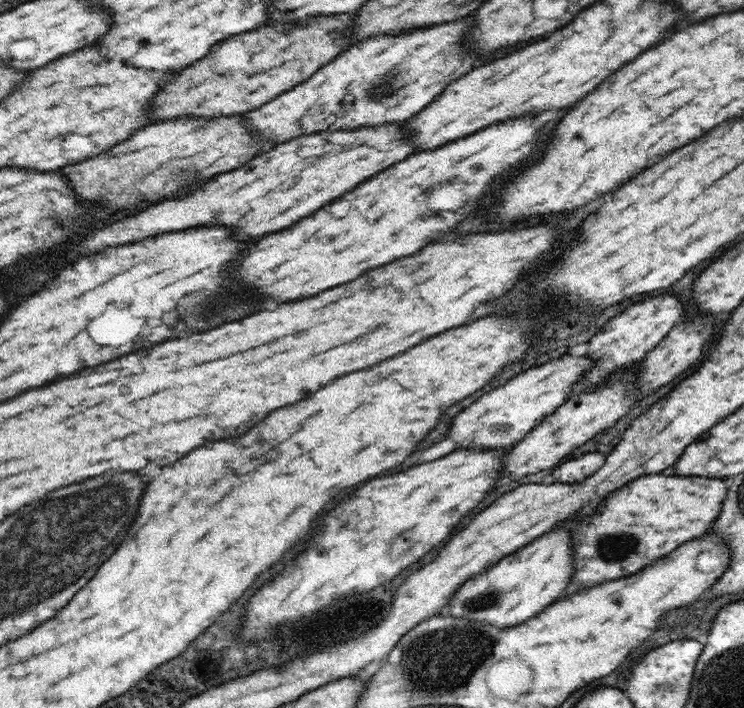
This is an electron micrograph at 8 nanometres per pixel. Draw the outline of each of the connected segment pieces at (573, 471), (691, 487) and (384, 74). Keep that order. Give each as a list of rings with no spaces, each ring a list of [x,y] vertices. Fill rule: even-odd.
[[[588,452],[584,454],[582,458],[576,456],[574,460],[570,462],[564,462],[560,464],[552,476],[555,481],[559,483],[576,484],[584,480],[587,476],[594,474],[604,463],[607,458],[607,454],[600,452]]]
[[[648,474],[628,482],[628,486],[624,486],[620,492],[608,495],[588,518],[578,522],[578,526],[572,530],[571,542],[574,543],[572,582],[576,582],[578,588],[592,588],[598,586],[596,582],[626,578],[630,574],[636,574],[644,566],[652,564],[654,560],[670,554],[672,550],[676,550],[676,546],[682,546],[688,540],[704,536],[722,510],[726,490],[728,488],[718,478]]]
[[[474,16],[458,18],[448,24],[438,24],[430,28],[420,28],[412,32],[404,32],[400,36],[380,34],[368,38],[364,42],[352,44],[344,54],[336,56],[330,64],[322,66],[312,78],[304,84],[294,86],[288,92],[282,92],[267,104],[256,110],[242,113],[242,120],[248,122],[248,130],[264,136],[272,146],[288,142],[290,138],[312,134],[320,130],[340,130],[340,128],[360,128],[360,126],[378,126],[388,122],[408,122],[414,114],[424,110],[440,92],[460,76],[468,74],[476,66],[480,66],[478,56],[470,52],[466,44],[466,34],[474,24]]]

